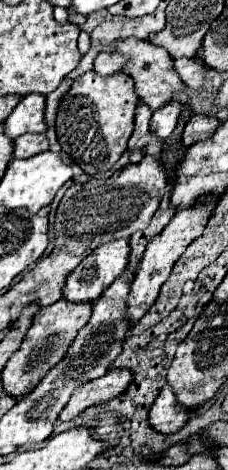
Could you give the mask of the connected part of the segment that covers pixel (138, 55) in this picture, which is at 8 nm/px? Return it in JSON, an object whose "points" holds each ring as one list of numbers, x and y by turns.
{"points":[[129,38,129,40,121,40,121,44,115,46,115,52,123,54,123,56,129,56,129,66,125,66,123,72,127,72,135,80,137,96,151,110,159,110,161,106,171,102,177,92,185,90,183,80,179,78,179,74,173,68,173,58,163,48,159,48,155,44,149,44,149,42,143,42,143,40,137,40,137,38]]}

